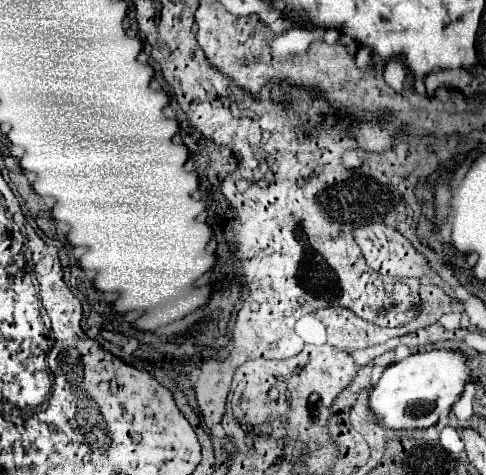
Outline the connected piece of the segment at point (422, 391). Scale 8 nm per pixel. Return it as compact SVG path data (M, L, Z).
M428 351L428 353L410 355L404 361L390 365L384 371L384 375L378 379L378 383L372 387L372 391L370 391L370 413L374 415L376 423L382 425L384 429L428 429L440 419L442 411L446 411L446 415L450 413L452 403L464 391L468 375L470 375L470 369L468 369L466 357L462 353Z

